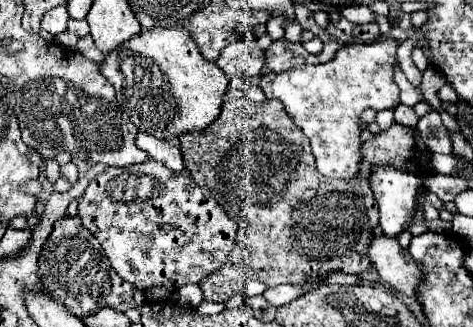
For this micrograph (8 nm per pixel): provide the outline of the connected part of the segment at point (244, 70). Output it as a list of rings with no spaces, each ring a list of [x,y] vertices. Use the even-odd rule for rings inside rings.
[[[235,41],[221,51],[217,65],[229,77],[257,77],[265,67],[265,51],[257,45],[257,41]]]

